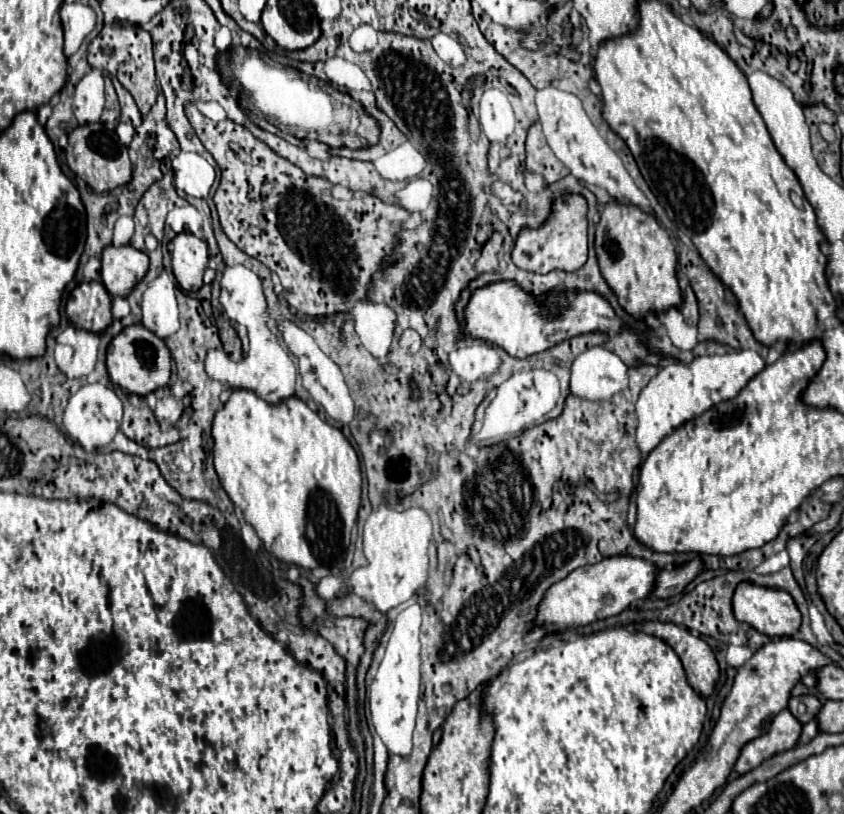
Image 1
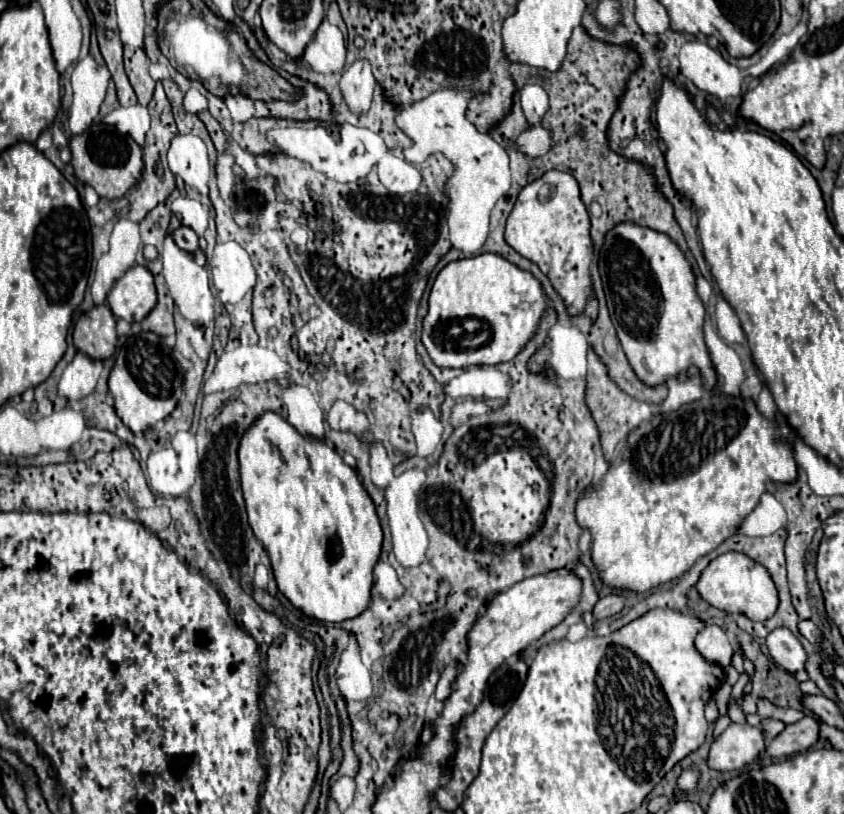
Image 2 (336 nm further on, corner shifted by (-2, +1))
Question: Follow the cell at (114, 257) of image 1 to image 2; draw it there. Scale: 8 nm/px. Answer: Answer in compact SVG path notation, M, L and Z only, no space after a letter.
M134 264L120 280L114 282L106 300L116 318L140 322L156 306L152 272L146 266Z

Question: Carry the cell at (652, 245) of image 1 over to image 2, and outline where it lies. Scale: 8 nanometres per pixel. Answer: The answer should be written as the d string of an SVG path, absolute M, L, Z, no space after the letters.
M632 222L616 224L606 232L604 246L600 250L598 258L598 270L602 276L602 286L606 292L608 310L614 322L614 328L618 332L620 344L640 380L648 386L656 386L670 376L678 376L680 370L686 370L688 366L698 366L704 386L712 388L716 384L716 372L712 368L712 360L708 356L704 336L702 336L702 324L704 324L704 304L696 294L694 274L690 268L690 262L686 260L684 252L662 232L656 232L652 228L644 228Z

